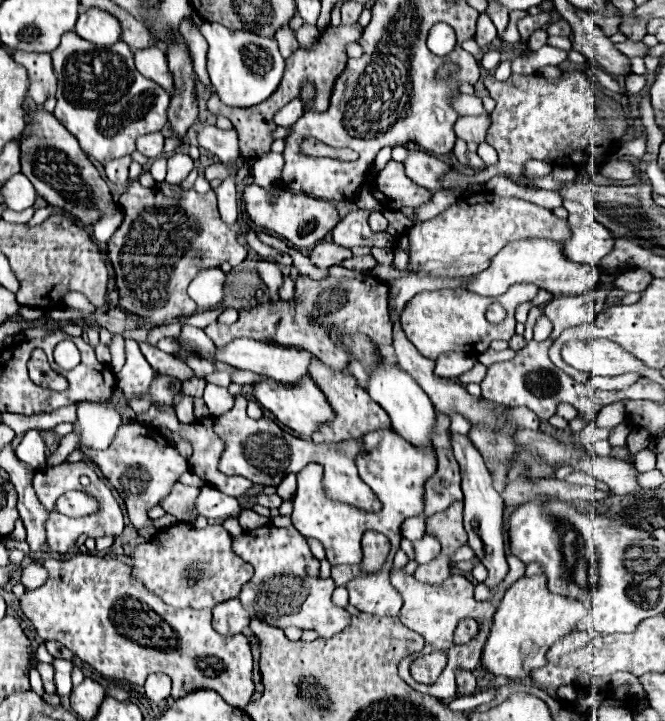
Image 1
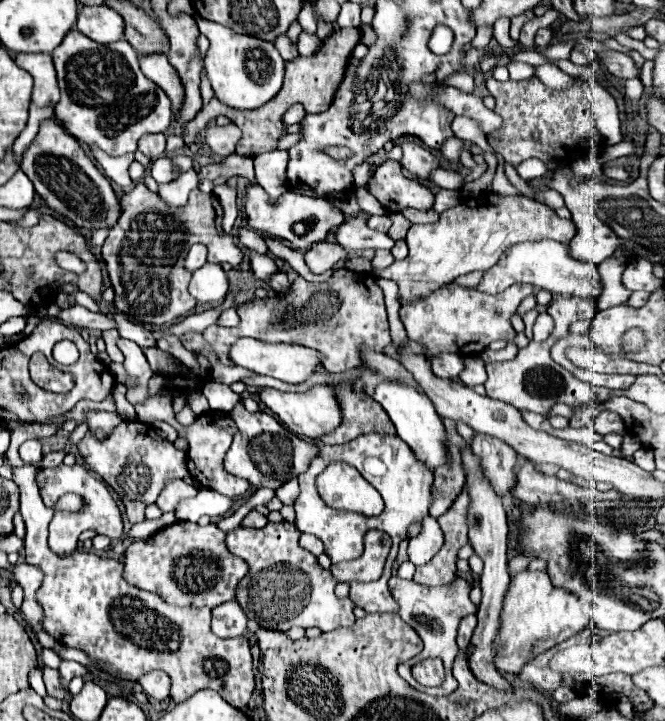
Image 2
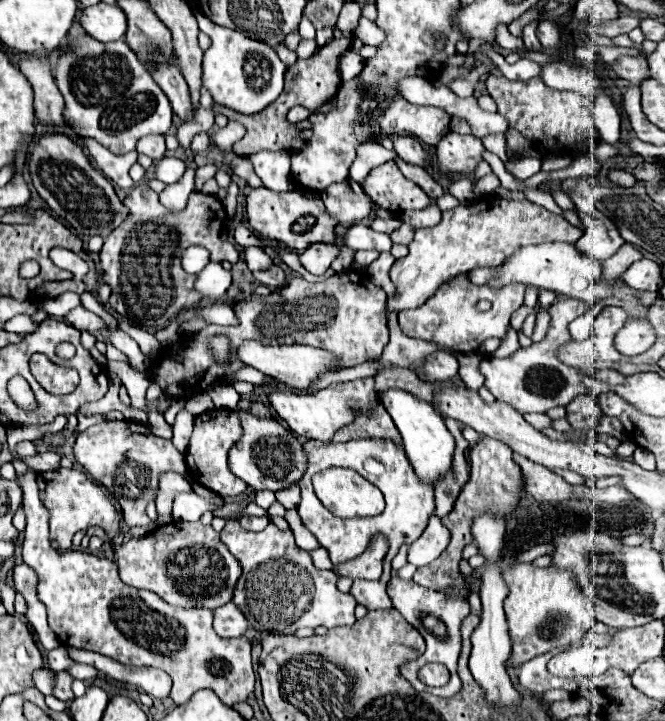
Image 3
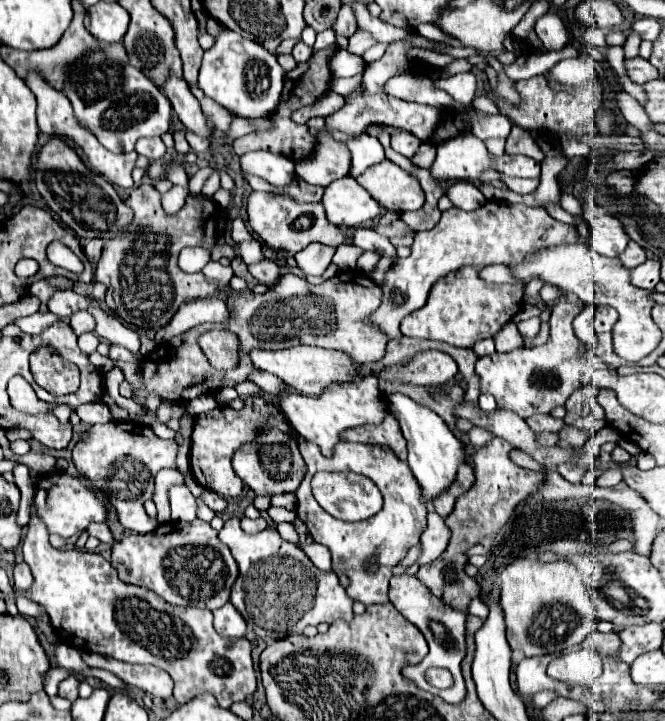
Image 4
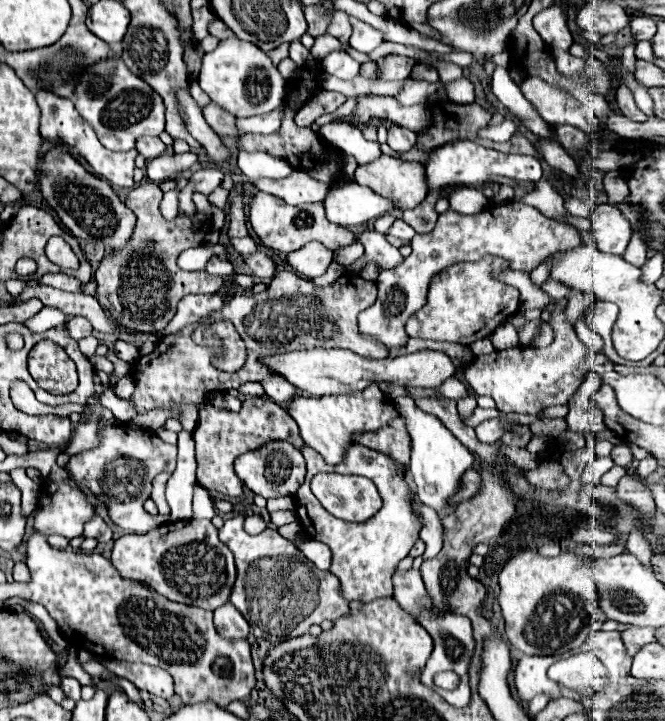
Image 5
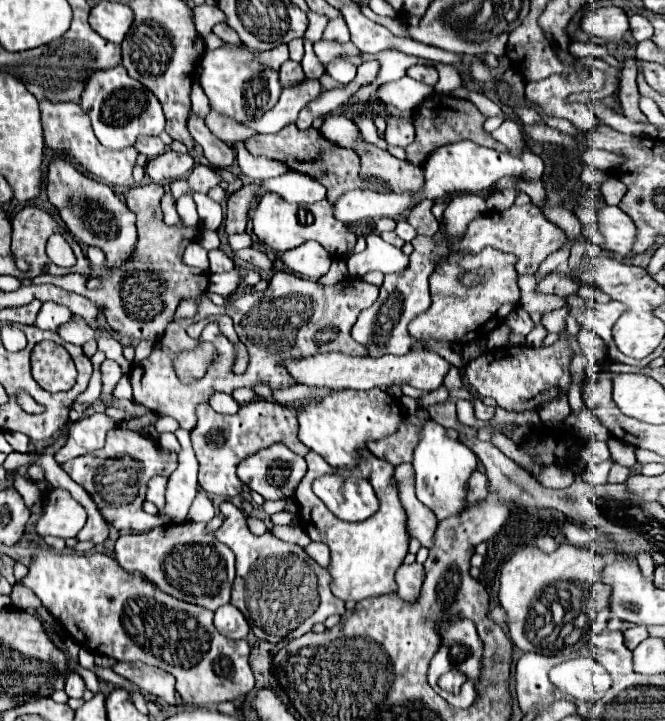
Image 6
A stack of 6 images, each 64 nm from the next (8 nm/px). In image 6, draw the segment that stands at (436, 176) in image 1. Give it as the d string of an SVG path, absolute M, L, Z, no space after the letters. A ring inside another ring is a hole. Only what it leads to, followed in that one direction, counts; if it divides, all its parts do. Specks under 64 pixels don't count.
M386 116L386 142L392 146L402 146L402 148L414 142L412 122L398 116Z

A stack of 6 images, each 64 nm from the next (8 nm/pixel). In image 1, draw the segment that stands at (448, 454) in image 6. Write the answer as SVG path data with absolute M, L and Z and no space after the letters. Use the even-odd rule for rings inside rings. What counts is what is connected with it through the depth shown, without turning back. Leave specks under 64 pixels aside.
M392 362L378 364L370 372L368 394L372 396L374 402L378 402L388 412L394 430L404 440L408 440L410 444L420 446L420 448L432 446L432 434L434 434L434 426L436 426L436 412L434 412L434 406L432 406L430 398L420 390L420 386L414 382L414 378L408 372L400 370Z

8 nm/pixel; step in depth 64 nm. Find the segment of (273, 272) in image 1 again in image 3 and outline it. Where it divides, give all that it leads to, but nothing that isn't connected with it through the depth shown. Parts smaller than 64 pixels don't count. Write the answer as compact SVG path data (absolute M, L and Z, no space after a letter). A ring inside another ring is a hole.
M258 246L244 248L244 258L246 258L246 264L250 270L264 270L272 264L272 260L266 256L266 252Z

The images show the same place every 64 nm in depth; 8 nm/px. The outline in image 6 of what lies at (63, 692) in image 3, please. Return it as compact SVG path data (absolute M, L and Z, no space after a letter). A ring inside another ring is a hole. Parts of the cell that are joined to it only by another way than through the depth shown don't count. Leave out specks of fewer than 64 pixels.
M70 674L68 678L66 678L66 694L70 696L70 698L82 698L82 694L84 694L84 690L86 690L86 686L84 686L84 680L78 676L78 674Z

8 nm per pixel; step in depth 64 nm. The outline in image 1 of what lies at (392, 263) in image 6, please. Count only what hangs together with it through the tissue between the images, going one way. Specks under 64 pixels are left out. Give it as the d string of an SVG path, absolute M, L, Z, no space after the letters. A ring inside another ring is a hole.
M352 210L348 216L344 216L332 230L332 240L338 246L344 248L356 248L356 246L368 246L368 248L392 248L396 244L396 238L386 232L372 232L368 228L368 210Z

